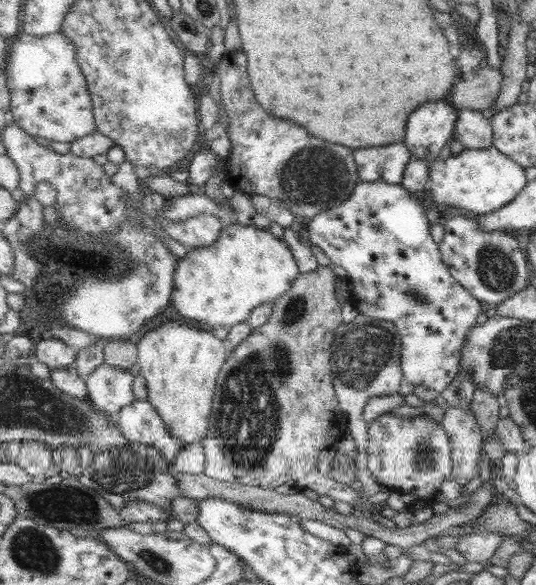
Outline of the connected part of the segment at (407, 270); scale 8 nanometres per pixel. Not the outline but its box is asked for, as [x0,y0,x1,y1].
[308,180,482,394]

